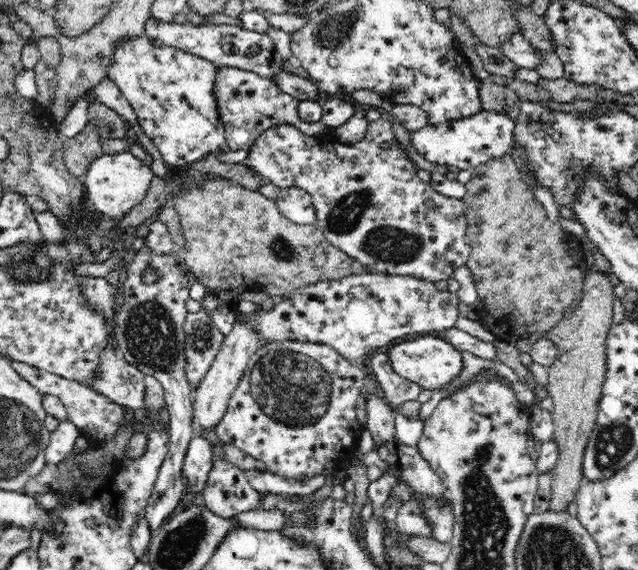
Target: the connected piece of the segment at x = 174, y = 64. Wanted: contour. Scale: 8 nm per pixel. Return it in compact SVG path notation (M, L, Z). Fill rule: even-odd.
M145 34L120 38L113 47L110 55L112 63L105 77L112 79L120 88L124 98L134 108L139 126L152 140L168 166L182 169L184 163L193 164L206 155L230 150L213 101L213 75L218 69L214 63L172 46L154 47Z

